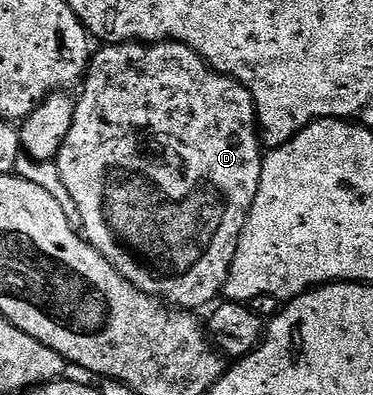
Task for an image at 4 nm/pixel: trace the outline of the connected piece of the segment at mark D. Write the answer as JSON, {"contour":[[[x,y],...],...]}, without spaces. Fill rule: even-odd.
{"contour":[[[160,40],[157,44],[106,44],[99,48],[102,49],[99,52],[97,49],[90,57],[90,66],[81,85],[82,97],[79,95],[74,105],[72,130],[68,130],[68,138],[64,138],[64,146],[60,146],[56,161],[65,189],[72,194],[80,212],[83,223],[81,231],[87,242],[100,254],[104,254],[104,258],[112,262],[115,270],[144,294],[178,310],[195,310],[194,308],[202,308],[205,304],[213,305],[223,295],[232,258],[236,258],[236,246],[240,242],[244,222],[252,210],[252,202],[256,202],[256,190],[260,186],[264,145],[258,131],[258,115],[254,109],[252,94],[240,81],[220,74],[200,54],[196,54],[196,50],[192,50],[187,44],[179,44],[176,40]],[[134,128],[139,128],[142,132],[150,128],[151,140],[146,148],[147,153],[138,149],[142,140],[134,136]]]}

